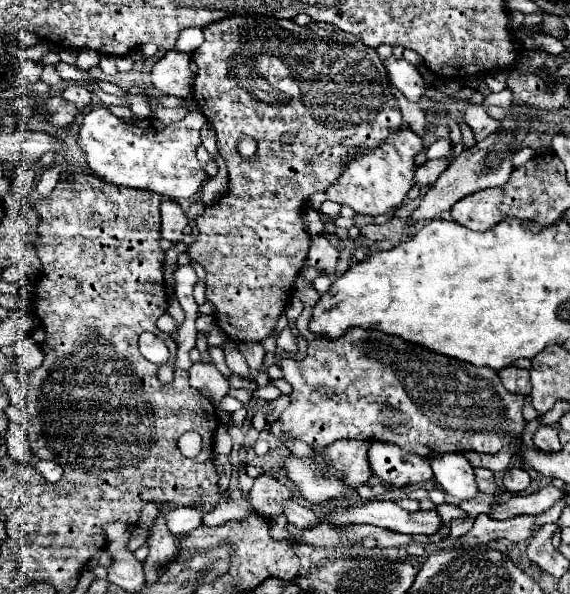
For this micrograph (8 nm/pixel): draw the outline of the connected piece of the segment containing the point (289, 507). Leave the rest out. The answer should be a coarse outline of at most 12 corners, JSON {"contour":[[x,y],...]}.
{"contour":[[284,501],[288,523],[296,527],[308,527],[318,521],[310,509],[296,501]]}

